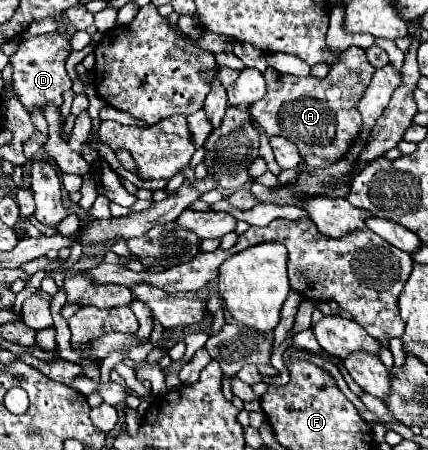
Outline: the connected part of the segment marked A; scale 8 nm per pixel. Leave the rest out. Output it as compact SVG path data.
M360 47L346 49L324 79L312 75L286 75L268 67L264 73L268 91L250 107L250 115L268 137L282 135L290 139L302 153L306 165L326 167L338 161L356 139L362 125L356 105L364 95L374 71L376 69L368 63L364 49Z

